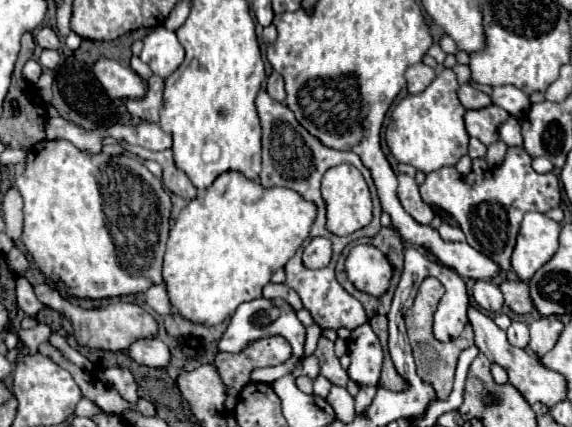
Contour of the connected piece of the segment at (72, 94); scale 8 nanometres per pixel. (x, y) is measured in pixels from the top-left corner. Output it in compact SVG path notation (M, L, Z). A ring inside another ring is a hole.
M138 29L138 31L132 31L124 37L118 37L114 41L82 41L82 45L70 55L66 57L66 61L58 67L56 71L56 83L58 83L58 89L64 97L64 101L76 111L80 113L82 117L86 117L88 121L92 121L96 127L106 127L106 125L112 125L118 121L118 101L108 97L106 91L100 87L98 79L94 77L94 63L98 59L116 59L118 63L126 65L132 51L130 51L130 45L134 43L134 39L140 39L148 33L148 29Z

